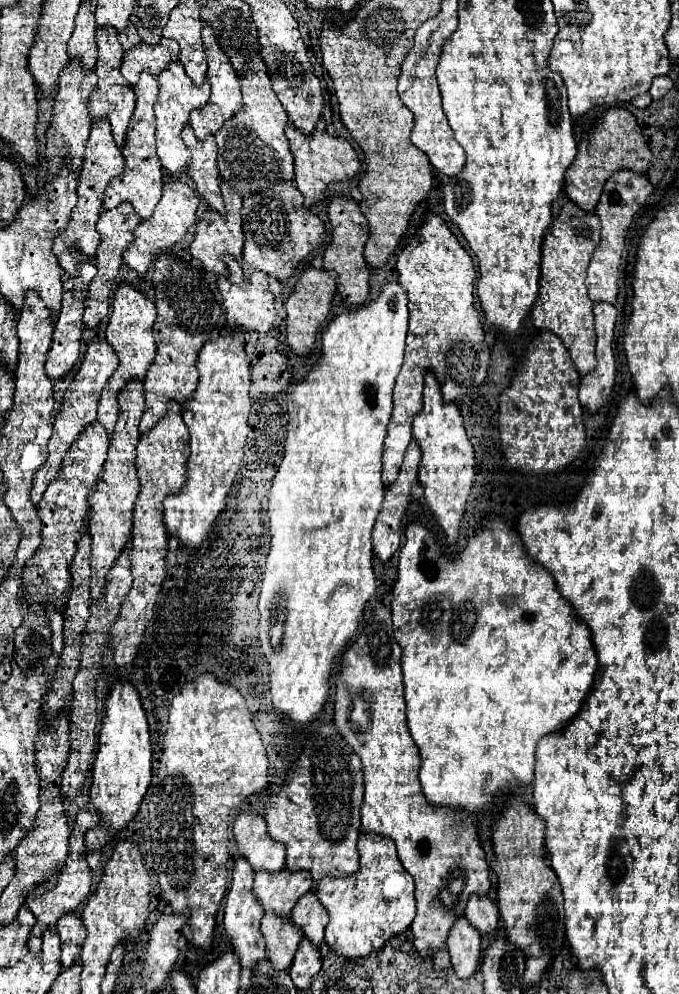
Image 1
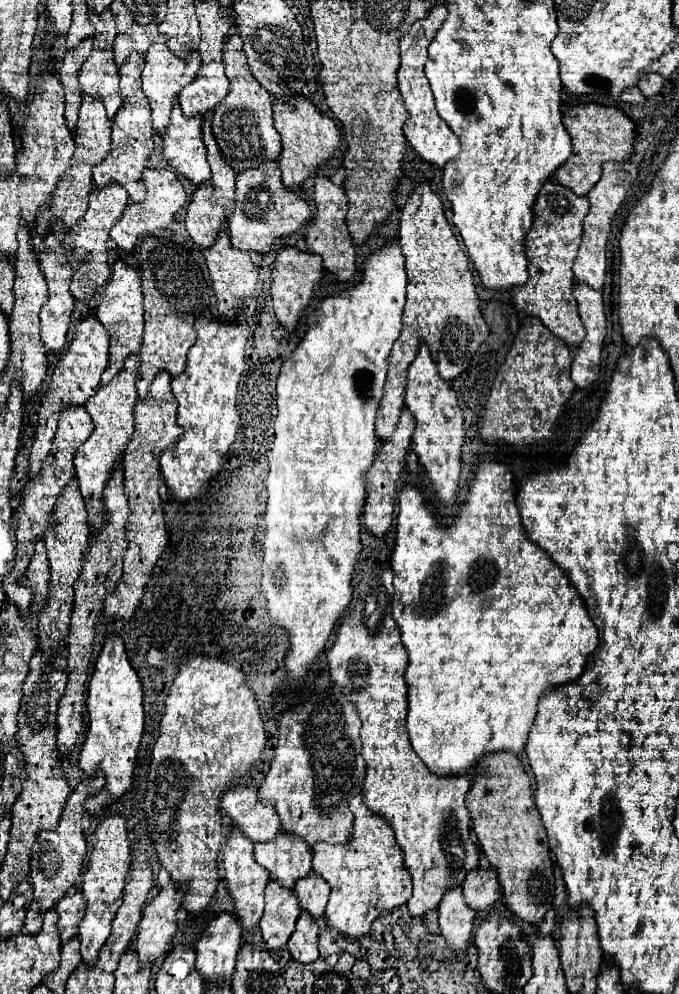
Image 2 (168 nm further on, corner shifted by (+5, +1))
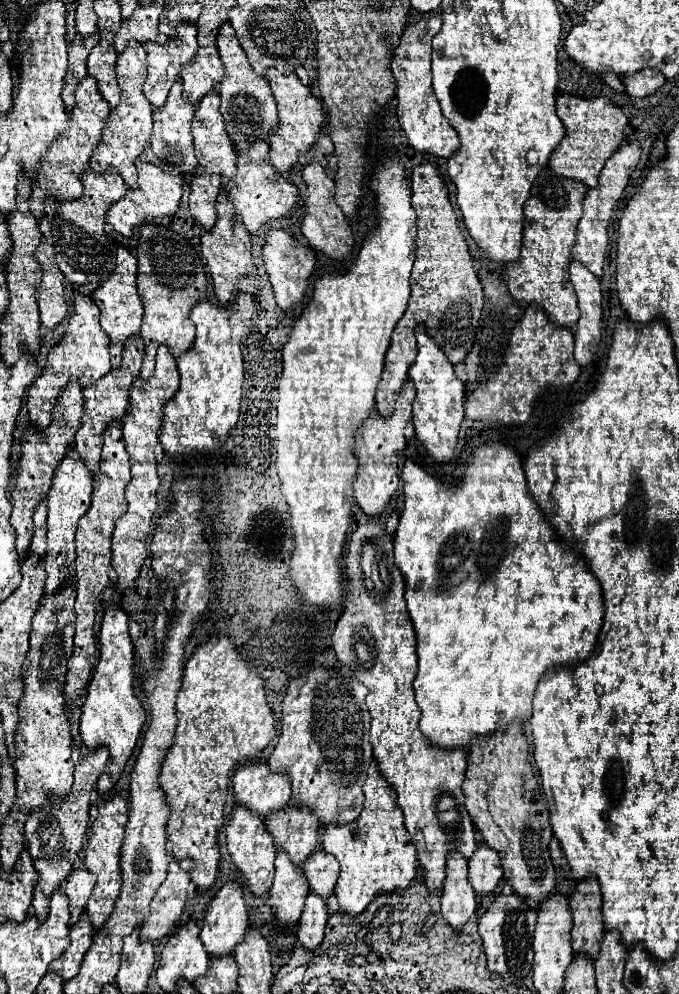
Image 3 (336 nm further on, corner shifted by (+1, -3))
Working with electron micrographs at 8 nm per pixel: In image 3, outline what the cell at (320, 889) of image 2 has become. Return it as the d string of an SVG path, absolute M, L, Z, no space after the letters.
M317 848L317 852L313 852L313 856L309 856L309 860L303 864L303 870L315 894L321 898L329 898L333 894L339 876L339 864L335 856L329 856L329 852L323 852L323 848Z

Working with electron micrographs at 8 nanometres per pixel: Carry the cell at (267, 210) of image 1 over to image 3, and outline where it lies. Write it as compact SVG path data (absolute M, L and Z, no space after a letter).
M255 140L245 152L237 152L237 174L233 180L227 180L227 194L231 196L235 210L239 212L245 228L255 234L269 220L285 216L297 200L297 188L283 174L279 174L269 162L269 142Z

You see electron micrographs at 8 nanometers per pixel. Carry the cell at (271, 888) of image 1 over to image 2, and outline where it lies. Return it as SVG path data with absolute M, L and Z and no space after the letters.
M283 832L269 844L255 844L255 860L269 872L273 882L289 890L311 872L311 850L307 844Z

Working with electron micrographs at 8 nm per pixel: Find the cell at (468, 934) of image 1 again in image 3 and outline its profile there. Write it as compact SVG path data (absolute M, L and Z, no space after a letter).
M449 852L441 896L441 914L455 930L461 930L475 910L477 896L467 878L467 860L459 852Z

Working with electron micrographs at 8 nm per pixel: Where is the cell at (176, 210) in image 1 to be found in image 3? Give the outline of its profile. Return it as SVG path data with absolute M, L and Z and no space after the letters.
M141 158L135 160L135 166L139 172L139 182L137 182L139 186L135 190L129 188L121 200L113 202L107 210L107 216L105 216L105 220L113 226L113 230L123 234L123 236L131 236L133 230L145 222L153 222L155 218L175 214L179 208L181 194L183 194L183 182L179 176L165 174L155 164L141 160Z

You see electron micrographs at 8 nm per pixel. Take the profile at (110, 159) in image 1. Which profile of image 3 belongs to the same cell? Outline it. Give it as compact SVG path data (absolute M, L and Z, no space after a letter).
M87 74L75 88L75 106L69 112L69 128L61 132L57 140L53 140L53 144L49 146L49 152L45 152L45 160L41 160L41 172L37 172L35 176L29 208L37 220L41 218L41 212L43 212L43 196L55 194L59 200L81 196L83 184L79 180L79 174L89 168L89 158L97 142L101 140L101 128L105 126L105 116L109 116L109 112L111 108L107 100L101 96L97 88L97 80L93 80L93 76Z

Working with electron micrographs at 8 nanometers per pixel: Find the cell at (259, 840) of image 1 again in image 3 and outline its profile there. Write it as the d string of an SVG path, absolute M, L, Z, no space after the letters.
M267 764L239 766L233 776L233 790L237 802L249 806L261 818L291 800L289 776L277 776Z

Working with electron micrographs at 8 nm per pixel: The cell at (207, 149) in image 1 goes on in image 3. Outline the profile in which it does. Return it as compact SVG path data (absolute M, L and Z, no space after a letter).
M177 78L167 102L161 108L153 108L153 134L151 134L151 148L157 158L173 164L183 174L191 174L197 168L197 158L195 158L195 148L193 148L193 136L191 136L191 120L195 116L195 104L189 104L183 98L183 84Z

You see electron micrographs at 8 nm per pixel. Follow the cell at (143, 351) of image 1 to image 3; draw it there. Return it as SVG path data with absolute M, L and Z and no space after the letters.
M119 246L117 248L117 264L115 264L111 276L97 290L93 290L93 294L91 294L91 298L95 300L95 304L101 310L101 326L109 334L109 340L111 340L109 350L111 350L111 366L113 368L117 368L121 364L123 340L137 334L139 328L141 328L143 304L141 304L141 300L137 296L135 276L137 276L137 258L125 246Z

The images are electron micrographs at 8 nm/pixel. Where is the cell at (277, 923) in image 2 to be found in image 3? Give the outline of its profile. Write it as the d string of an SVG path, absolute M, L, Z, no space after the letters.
M283 852L275 858L275 880L269 890L273 916L279 922L295 924L301 918L305 898L309 894L309 882L305 880L303 868L297 868Z

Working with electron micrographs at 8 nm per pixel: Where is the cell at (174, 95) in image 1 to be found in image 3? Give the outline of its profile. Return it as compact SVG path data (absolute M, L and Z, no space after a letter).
M193 24L177 26L177 40L167 40L165 44L145 42L147 50L147 80L143 92L149 102L157 108L165 104L169 88L181 74L181 66L193 60L197 52L197 28Z

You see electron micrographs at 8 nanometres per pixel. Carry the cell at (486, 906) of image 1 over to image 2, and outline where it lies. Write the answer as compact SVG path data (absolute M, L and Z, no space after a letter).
M477 868L475 872L469 872L463 884L463 896L465 896L465 904L475 912L493 908L495 902L501 898L497 872L493 868L489 870Z

